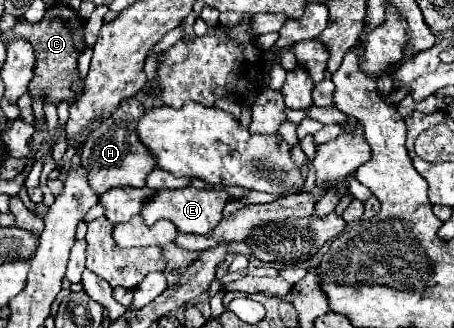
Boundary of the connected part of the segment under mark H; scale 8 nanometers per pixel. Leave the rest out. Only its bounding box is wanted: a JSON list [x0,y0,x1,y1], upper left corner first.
[80,100,156,194]

